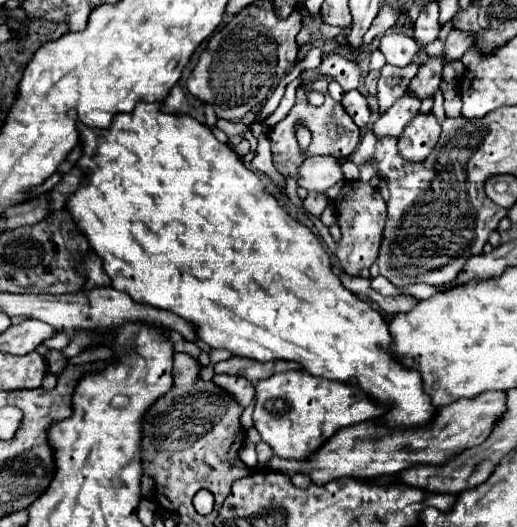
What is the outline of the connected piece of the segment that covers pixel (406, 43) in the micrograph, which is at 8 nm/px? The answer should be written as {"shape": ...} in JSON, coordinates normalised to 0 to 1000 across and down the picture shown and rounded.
{"shape":[[[747,65],[735,72],[735,95],[747,106],[747,118],[758,125],[789,125],[809,99],[801,72],[781,65]]]}

